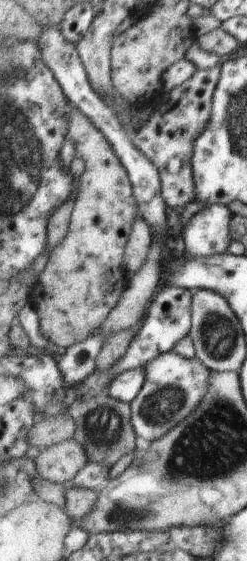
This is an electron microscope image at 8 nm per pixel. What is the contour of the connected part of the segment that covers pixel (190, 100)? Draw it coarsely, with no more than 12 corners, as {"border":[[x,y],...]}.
{"border":[[222,66],[199,70],[135,136],[168,206],[197,200],[197,141]]}

